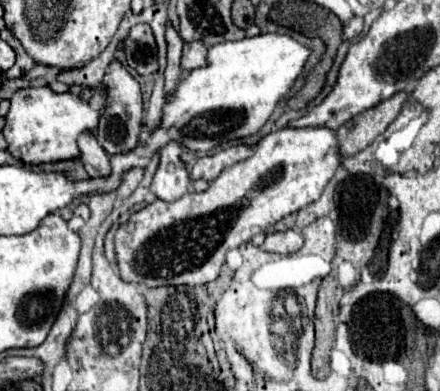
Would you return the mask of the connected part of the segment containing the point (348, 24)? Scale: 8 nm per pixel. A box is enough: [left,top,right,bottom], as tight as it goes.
[342,16,362,40]

